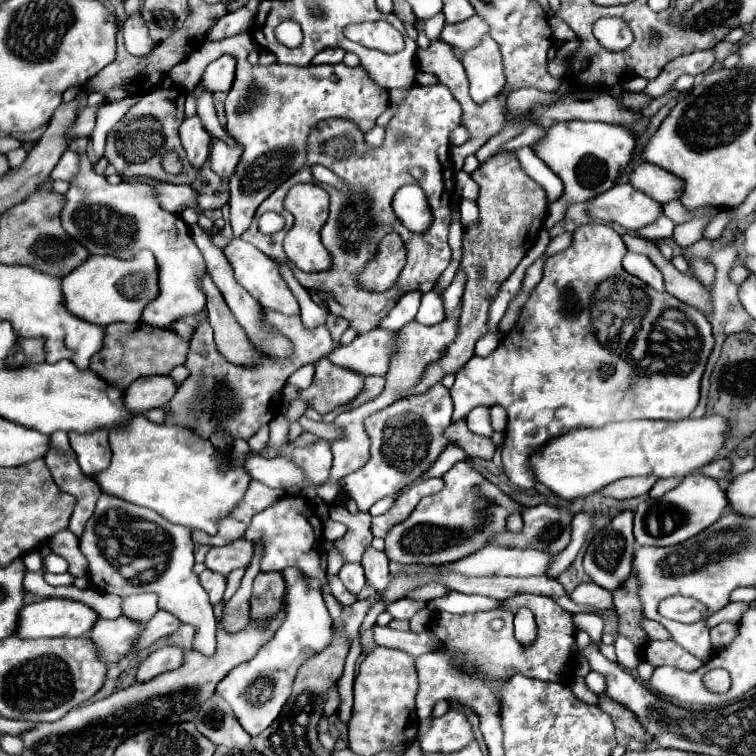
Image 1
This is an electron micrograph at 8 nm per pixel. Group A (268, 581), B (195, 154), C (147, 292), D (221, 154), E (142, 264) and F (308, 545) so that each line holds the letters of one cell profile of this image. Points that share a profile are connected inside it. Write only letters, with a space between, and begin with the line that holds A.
A
B
C E
D
F

